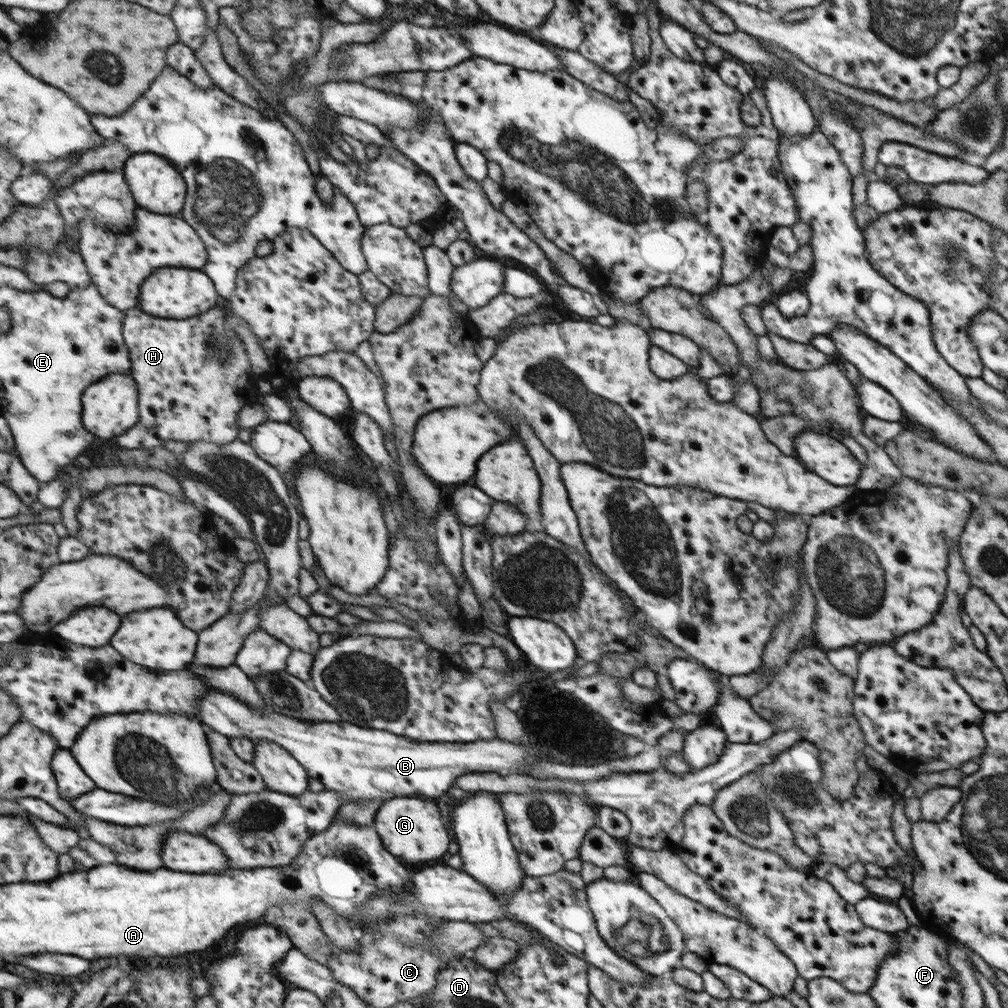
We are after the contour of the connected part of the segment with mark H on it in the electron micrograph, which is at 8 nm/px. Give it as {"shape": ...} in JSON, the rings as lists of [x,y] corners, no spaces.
{"shape":[[[222,300],[215,308],[211,310],[193,316],[191,318],[184,318],[181,320],[170,319],[169,317],[153,316],[143,309],[131,308],[125,312],[124,320],[124,339],[129,347],[129,352],[132,360],[132,374],[133,378],[137,380],[137,386],[141,390],[140,398],[140,422],[136,424],[133,429],[113,438],[112,441],[125,449],[151,449],[155,446],[163,446],[167,440],[179,440],[181,442],[191,443],[197,442],[197,440],[207,440],[207,442],[213,442],[215,444],[231,444],[234,440],[237,440],[239,436],[239,424],[237,424],[237,415],[241,412],[241,409],[247,405],[245,400],[245,384],[256,384],[257,376],[253,376],[251,370],[251,358],[245,350],[245,342],[241,342],[241,338],[237,335],[237,330],[232,330],[225,326],[227,322],[227,315],[229,310],[226,308],[226,301]]]}

